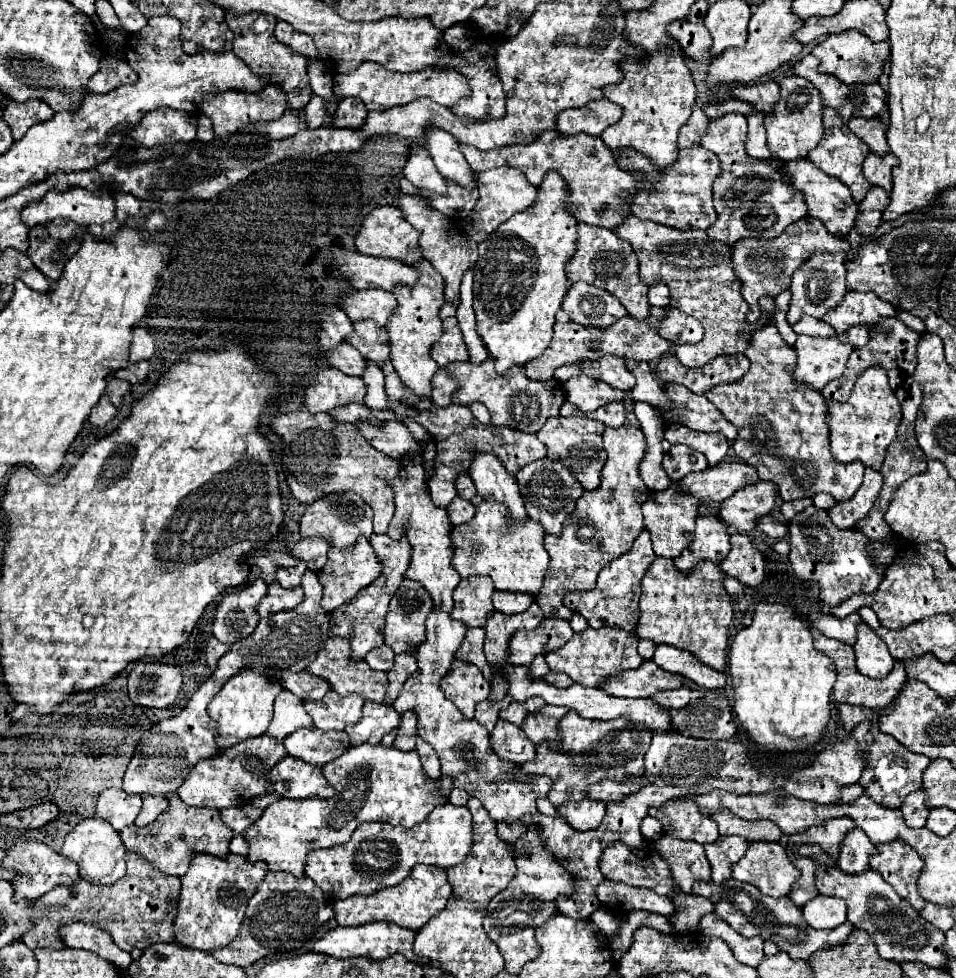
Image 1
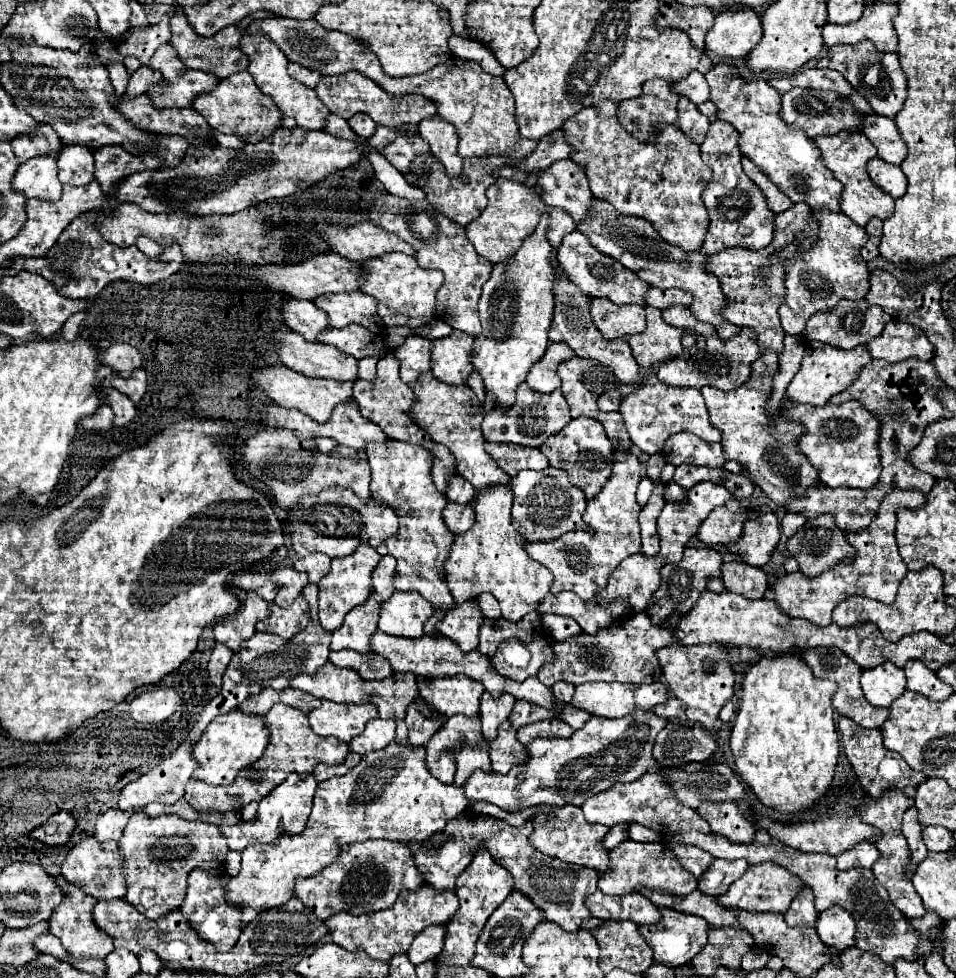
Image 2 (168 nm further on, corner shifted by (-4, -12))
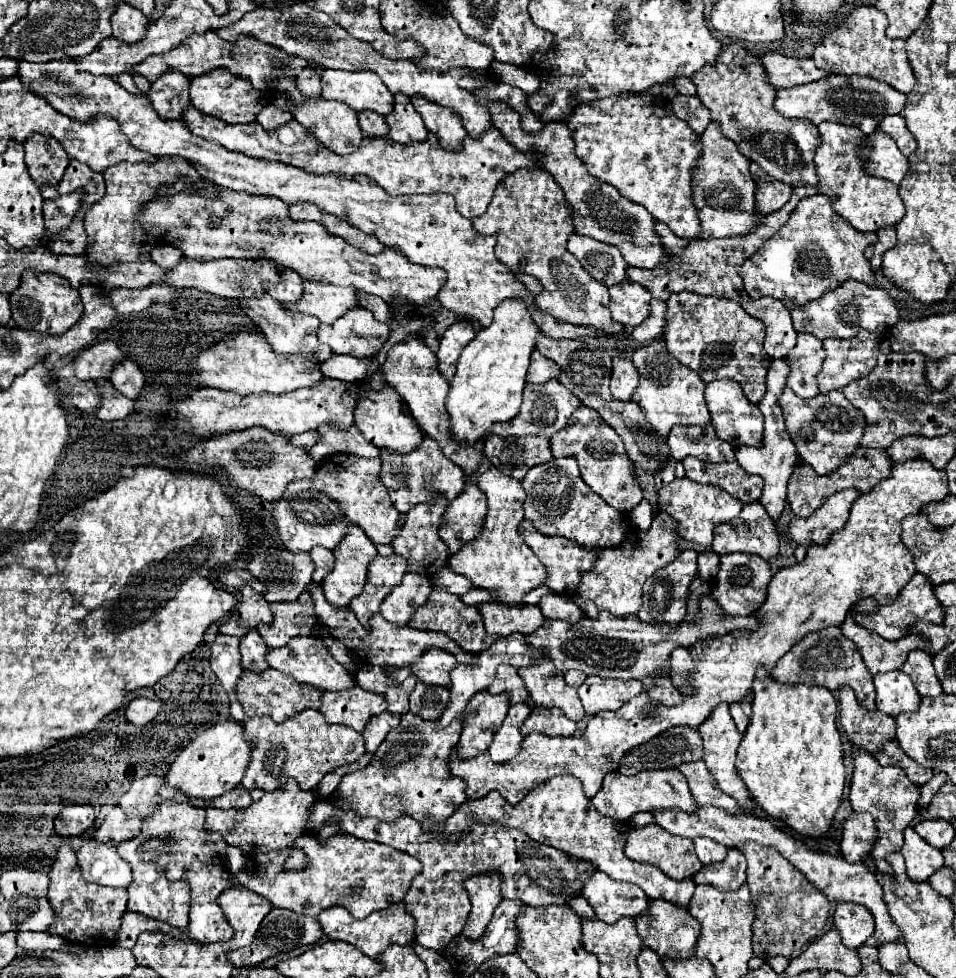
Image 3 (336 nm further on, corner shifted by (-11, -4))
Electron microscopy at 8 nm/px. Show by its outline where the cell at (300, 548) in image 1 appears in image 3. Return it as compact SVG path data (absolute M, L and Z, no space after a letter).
M314 547L314 549L310 551L310 557L312 557L314 565L316 565L312 581L314 581L314 583L320 583L320 581L326 577L326 573L330 573L330 569L334 567L334 555L332 555L332 551L326 549L326 547Z

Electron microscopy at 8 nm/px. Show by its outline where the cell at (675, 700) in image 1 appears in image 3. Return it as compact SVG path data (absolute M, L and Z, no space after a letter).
M668 677L654 679L654 683L648 689L648 697L654 701L660 701L666 707L674 707L674 705L680 705L684 701L684 695L678 693L678 689L674 689L674 685Z

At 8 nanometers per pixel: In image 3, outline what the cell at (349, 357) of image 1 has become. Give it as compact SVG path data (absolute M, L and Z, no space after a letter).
M270 295L262 297L262 299L238 299L238 301L244 307L246 315L260 327L260 331L268 339L268 345L274 351L278 351L278 353L296 353L296 355L302 355L302 357L306 357L308 361L314 361L314 363L324 363L326 359L330 359L334 355L334 351L328 349L328 345L322 345L316 339L316 323L320 323L318 317L284 309Z

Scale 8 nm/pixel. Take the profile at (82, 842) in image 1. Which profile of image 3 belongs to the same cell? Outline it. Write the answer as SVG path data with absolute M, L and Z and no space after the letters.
M86 839L78 851L78 867L90 883L122 887L130 885L130 865L116 853L116 845L98 839Z

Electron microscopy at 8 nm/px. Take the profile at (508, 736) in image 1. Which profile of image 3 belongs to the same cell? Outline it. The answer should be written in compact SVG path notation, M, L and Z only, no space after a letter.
M526 703L512 705L508 709L508 715L506 715L502 727L496 731L494 741L488 749L494 763L504 763L518 755L518 751L522 747L522 739L524 739L520 733L520 727L528 715L530 715L530 707Z

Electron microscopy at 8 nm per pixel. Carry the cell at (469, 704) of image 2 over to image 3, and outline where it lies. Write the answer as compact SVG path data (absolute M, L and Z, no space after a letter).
M430 649L430 653L422 657L422 661L416 661L410 667L396 669L396 679L398 683L402 683L412 673L426 685L440 685L450 689L450 671L454 669L454 663L454 655L442 653L442 649Z

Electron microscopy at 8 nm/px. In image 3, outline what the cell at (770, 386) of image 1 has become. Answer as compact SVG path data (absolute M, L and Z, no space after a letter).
M730 379L708 383L706 385L706 405L708 405L708 411L712 415L712 427L720 439L734 445L734 449L744 447L744 445L750 445L750 447L762 445L764 415L756 403L750 403L746 399L742 385L730 381Z

